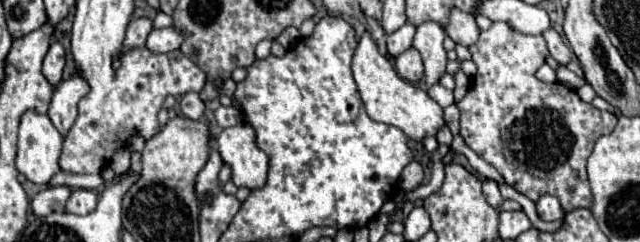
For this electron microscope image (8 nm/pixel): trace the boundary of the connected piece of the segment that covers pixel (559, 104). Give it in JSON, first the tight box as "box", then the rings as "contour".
{"box":[457,23,617,211],"contour":[[[493,23],[487,31],[479,33],[479,41],[469,47],[471,59],[477,65],[477,73],[467,89],[467,95],[457,101],[461,113],[461,137],[463,141],[487,163],[491,163],[505,179],[507,185],[515,187],[519,193],[537,201],[541,195],[553,195],[561,201],[563,211],[573,211],[577,207],[591,207],[593,195],[587,181],[587,157],[593,151],[595,141],[601,135],[613,131],[617,117],[609,111],[599,111],[591,103],[583,103],[579,95],[561,83],[543,83],[535,77],[537,69],[545,63],[549,55],[543,35],[523,35],[511,29],[507,23]]]}

